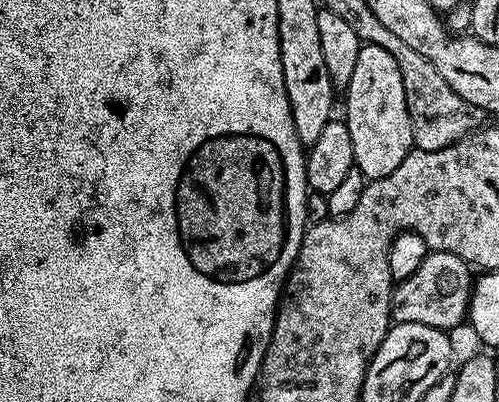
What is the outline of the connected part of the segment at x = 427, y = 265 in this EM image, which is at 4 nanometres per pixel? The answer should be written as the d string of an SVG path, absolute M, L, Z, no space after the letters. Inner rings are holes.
M429 251L428 256L410 273L410 277L399 280L390 292L390 302L392 304L392 314L390 316L393 324L397 323L417 323L418 325L430 325L441 329L453 329L459 323L465 322L468 314L468 302L472 296L472 284L474 275L469 264L462 261L462 257L454 257L454 253L445 251Z

